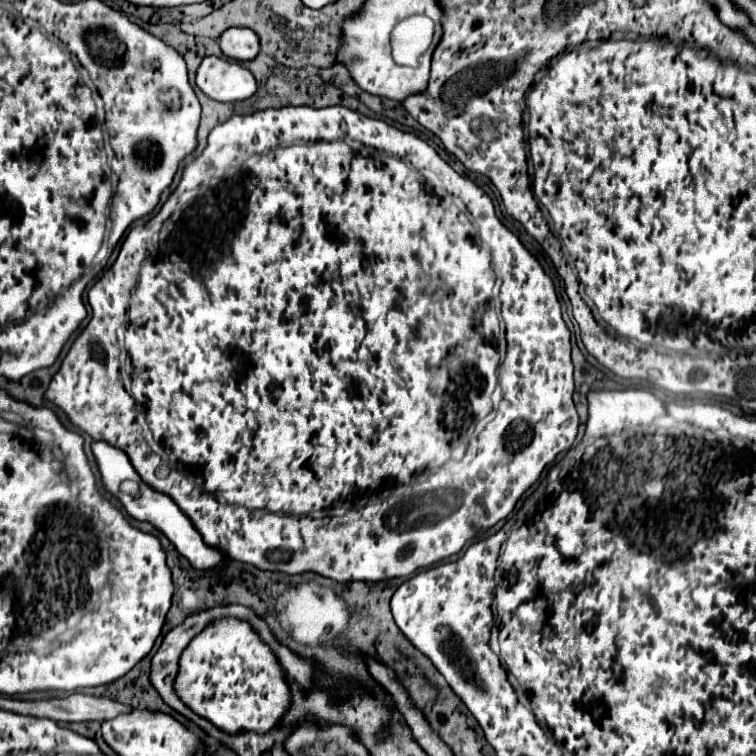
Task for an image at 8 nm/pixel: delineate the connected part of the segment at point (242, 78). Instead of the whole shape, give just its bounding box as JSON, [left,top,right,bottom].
[197,57,257,103]

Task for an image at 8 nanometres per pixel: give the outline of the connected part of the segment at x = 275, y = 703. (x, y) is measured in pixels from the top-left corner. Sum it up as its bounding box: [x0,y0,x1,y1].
[175,619,289,733]

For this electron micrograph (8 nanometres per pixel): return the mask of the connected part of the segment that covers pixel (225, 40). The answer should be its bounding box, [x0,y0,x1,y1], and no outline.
[219,27,259,61]

